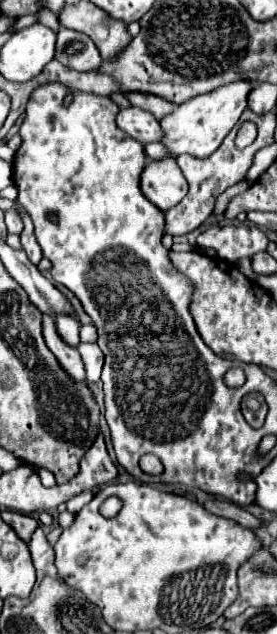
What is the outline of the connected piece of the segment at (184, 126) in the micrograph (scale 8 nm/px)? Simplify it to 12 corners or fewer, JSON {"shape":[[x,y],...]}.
{"shape":[[232,82],[162,118],[170,158],[208,158],[248,106]]}

